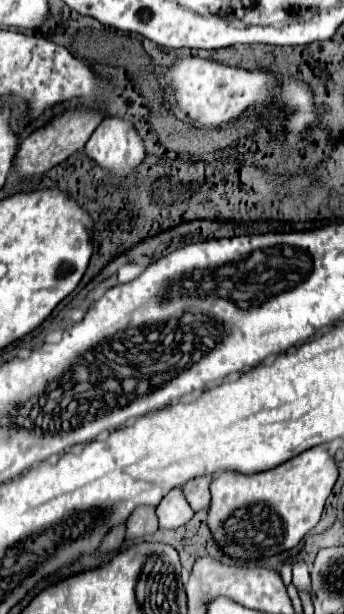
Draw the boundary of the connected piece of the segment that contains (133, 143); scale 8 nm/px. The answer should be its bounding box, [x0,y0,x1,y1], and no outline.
[85,116,145,176]

